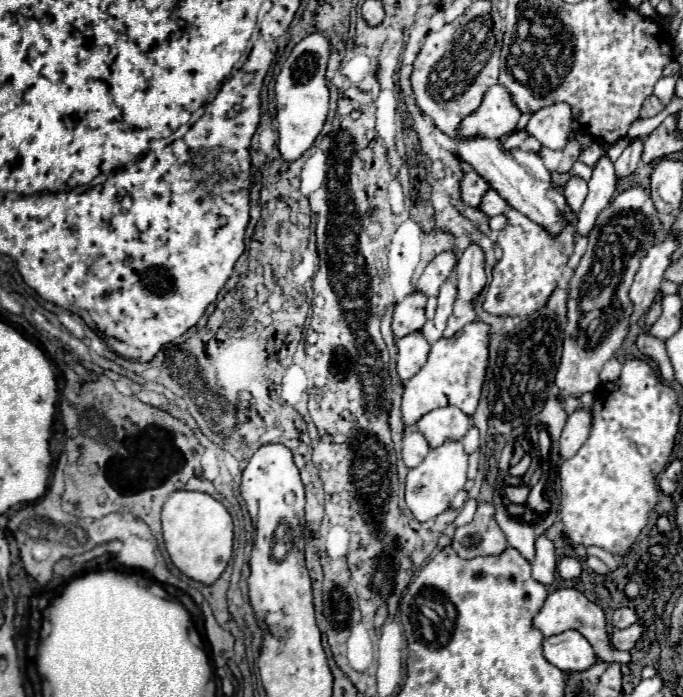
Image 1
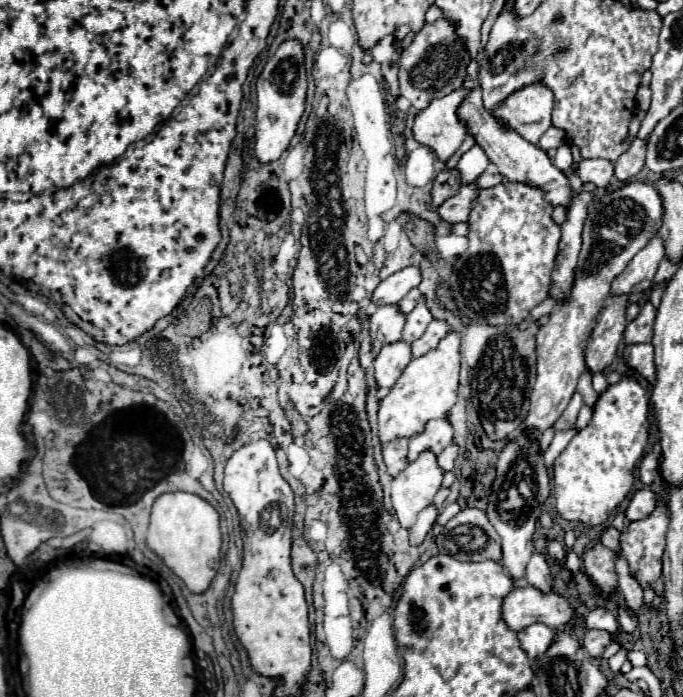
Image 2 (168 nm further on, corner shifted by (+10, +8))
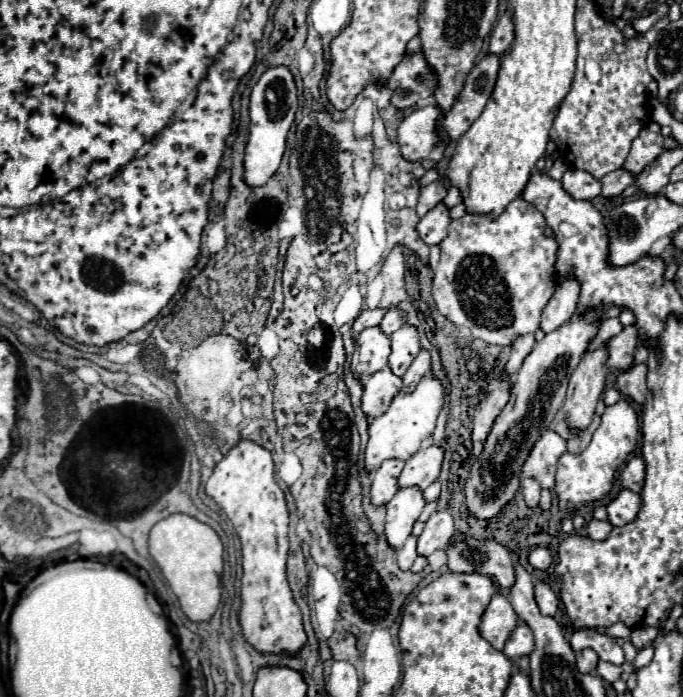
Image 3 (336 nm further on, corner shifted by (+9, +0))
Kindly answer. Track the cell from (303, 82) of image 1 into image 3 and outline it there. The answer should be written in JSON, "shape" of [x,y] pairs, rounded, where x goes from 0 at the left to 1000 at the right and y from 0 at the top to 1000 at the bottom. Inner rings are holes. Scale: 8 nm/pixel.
{"shape":[[[403,95],[388,100],[365,138],[367,175],[365,175],[365,201],[356,227],[356,258],[362,267],[367,270],[385,267],[406,247],[417,218],[417,198],[423,181],[429,178],[432,161],[435,161],[435,126],[426,103],[417,95]]]}

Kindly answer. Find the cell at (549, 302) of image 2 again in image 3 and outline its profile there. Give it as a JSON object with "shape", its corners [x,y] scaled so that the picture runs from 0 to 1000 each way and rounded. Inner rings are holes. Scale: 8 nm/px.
{"shape":[[[770,479],[760,482],[748,496],[748,508],[745,516],[738,525],[742,539],[754,541],[757,532],[763,527],[766,516],[777,506],[785,492],[782,479]]]}

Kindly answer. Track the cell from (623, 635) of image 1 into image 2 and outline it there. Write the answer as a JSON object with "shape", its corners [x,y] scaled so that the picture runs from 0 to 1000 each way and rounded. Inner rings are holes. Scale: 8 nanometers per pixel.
{"shape":[[[861,904],[855,912],[855,933],[870,941],[878,944],[884,930],[896,921],[896,910],[887,904]]]}

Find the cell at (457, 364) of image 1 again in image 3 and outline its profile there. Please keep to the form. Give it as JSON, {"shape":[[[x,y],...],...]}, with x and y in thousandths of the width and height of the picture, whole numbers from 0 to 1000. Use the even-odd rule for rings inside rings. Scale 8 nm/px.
{"shape":[[[625,537],[602,565],[584,562],[575,571],[570,588],[540,608],[540,634],[534,643],[534,666],[531,666],[534,677],[546,677],[549,671],[558,669],[561,660],[570,657],[581,660],[602,657],[616,643],[616,634],[622,634],[637,617],[640,594],[646,591],[649,577],[652,577],[649,554],[631,537]]]}

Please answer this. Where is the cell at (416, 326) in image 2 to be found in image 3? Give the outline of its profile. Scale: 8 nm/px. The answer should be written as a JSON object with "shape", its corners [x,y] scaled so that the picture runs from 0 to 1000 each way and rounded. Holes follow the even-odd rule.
{"shape":[[[593,465],[581,476],[575,476],[570,488],[572,488],[572,508],[567,528],[587,542],[613,505],[613,482],[605,468]]]}

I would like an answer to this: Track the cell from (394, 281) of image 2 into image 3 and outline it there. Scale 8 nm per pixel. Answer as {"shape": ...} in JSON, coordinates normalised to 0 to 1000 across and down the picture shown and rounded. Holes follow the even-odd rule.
{"shape":[[[549,442],[549,445],[531,445],[526,451],[526,456],[517,462],[517,482],[523,482],[534,471],[552,468],[555,459],[561,456],[561,451],[564,451],[564,445],[555,445],[555,442]]]}

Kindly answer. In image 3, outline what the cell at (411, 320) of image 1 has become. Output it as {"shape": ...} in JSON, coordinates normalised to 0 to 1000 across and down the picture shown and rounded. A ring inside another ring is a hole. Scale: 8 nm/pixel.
{"shape":[[[534,471],[523,488],[514,514],[514,534],[523,545],[555,534],[567,525],[567,511],[572,508],[572,488],[555,471]]]}

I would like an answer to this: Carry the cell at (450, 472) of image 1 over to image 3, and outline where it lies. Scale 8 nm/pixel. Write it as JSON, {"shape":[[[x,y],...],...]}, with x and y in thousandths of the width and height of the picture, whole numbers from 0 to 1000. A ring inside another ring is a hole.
{"shape":[[[587,700],[575,712],[575,717],[567,723],[567,743],[564,743],[564,772],[572,786],[584,789],[593,780],[619,726],[622,717],[613,700]]]}

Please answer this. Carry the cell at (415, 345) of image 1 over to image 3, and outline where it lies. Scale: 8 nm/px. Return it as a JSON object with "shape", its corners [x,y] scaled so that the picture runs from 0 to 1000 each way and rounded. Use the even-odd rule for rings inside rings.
{"shape":[[[555,531],[543,537],[531,551],[531,568],[529,568],[529,585],[537,603],[546,603],[567,591],[575,568],[587,560],[590,545],[584,539],[572,539],[572,534]]]}

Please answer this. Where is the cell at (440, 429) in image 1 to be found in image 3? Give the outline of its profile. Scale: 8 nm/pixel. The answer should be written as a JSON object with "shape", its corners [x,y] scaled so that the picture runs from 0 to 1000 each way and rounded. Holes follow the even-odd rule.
{"shape":[[[622,637],[602,660],[593,663],[593,671],[584,680],[584,700],[611,697],[613,703],[622,703],[628,694],[634,694],[643,683],[649,663],[649,646],[634,637]]]}

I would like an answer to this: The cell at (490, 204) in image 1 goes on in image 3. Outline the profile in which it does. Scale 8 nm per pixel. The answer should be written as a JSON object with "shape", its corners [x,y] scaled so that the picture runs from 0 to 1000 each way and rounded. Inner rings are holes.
{"shape":[[[640,293],[637,298],[631,298],[611,321],[611,336],[613,341],[625,350],[625,353],[637,353],[649,344],[649,339],[654,339],[654,327],[657,327],[657,301],[649,293]]]}

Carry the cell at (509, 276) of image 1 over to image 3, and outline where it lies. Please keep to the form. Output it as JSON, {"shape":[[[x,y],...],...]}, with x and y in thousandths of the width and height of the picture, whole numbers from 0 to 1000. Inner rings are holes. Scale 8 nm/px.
{"shape":[[[766,284],[751,287],[728,316],[695,307],[660,316],[654,341],[643,347],[646,373],[634,393],[634,428],[643,448],[693,485],[704,485],[713,494],[734,499],[748,496],[757,482],[780,479],[789,471],[792,445],[813,419],[816,350],[810,341],[801,341],[795,330],[795,307]]]}

